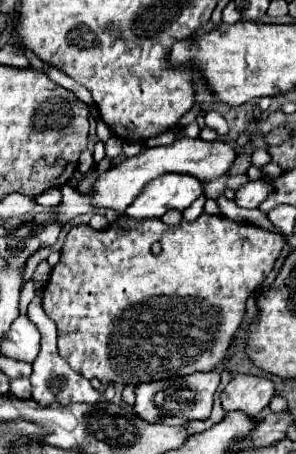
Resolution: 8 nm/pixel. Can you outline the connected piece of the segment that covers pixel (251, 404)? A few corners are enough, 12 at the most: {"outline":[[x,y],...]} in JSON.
{"outline":[[235,375],[221,407],[257,417],[275,395],[269,379]]}

